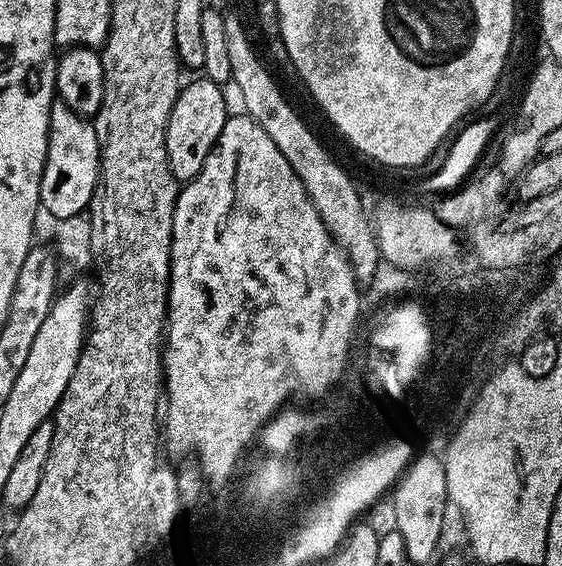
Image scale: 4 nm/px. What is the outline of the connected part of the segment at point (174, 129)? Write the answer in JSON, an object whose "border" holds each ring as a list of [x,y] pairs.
{"border":[[[199,77],[185,84],[176,97],[176,105],[172,105],[166,130],[166,152],[168,165],[178,178],[179,184],[185,185],[204,169],[204,161],[208,161],[208,153],[216,145],[220,137],[220,129],[224,129],[228,118],[226,111],[226,95],[219,84],[211,79]]]}

